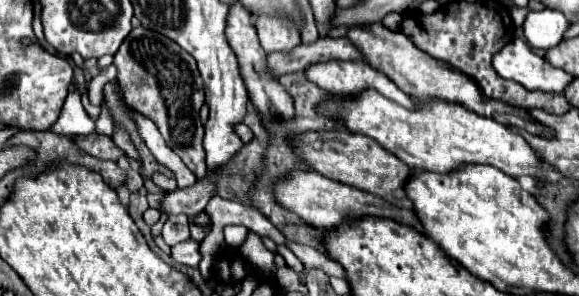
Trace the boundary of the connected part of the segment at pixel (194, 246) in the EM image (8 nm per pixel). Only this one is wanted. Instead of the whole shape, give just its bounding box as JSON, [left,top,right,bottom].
[172,237,200,267]

